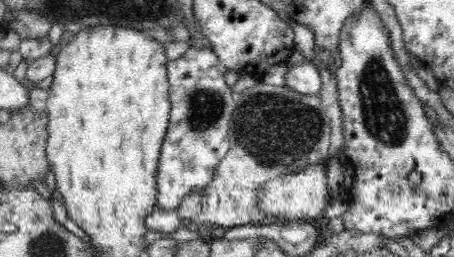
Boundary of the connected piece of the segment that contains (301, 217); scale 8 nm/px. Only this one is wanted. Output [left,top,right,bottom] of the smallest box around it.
[259,163,332,221]

